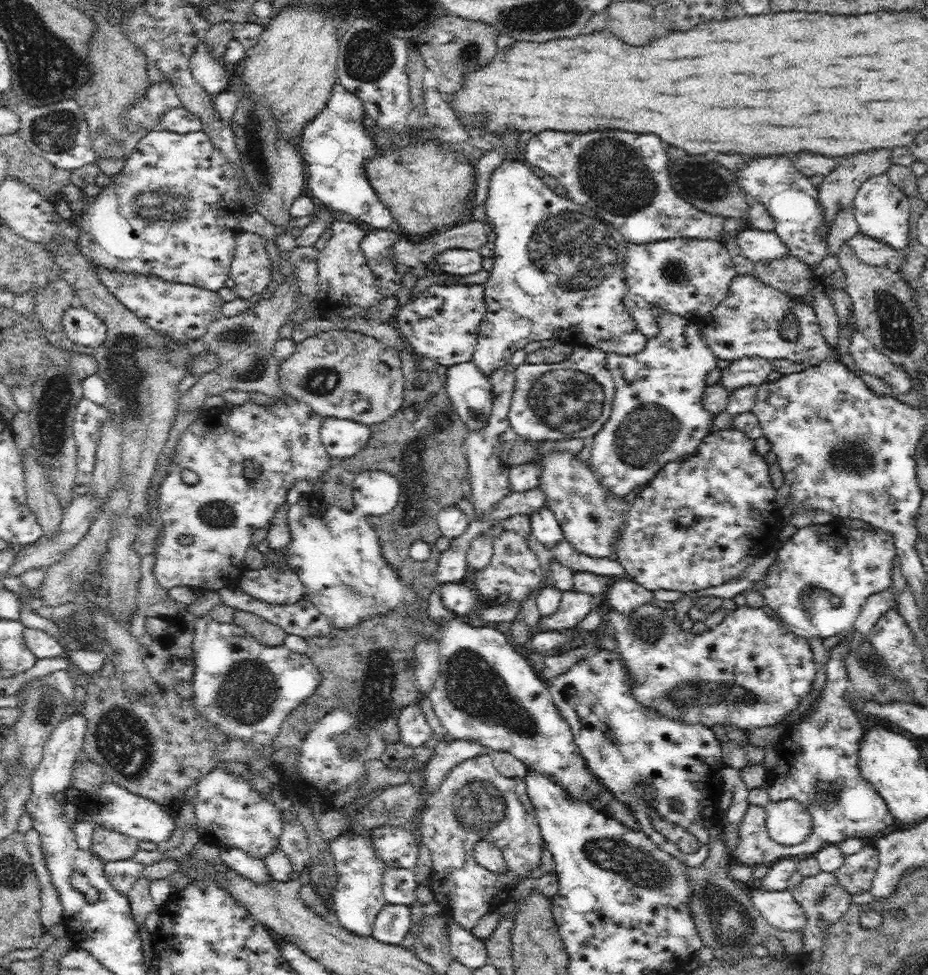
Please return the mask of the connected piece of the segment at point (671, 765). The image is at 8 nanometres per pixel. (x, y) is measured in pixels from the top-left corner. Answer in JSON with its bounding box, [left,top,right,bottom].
[548,649,726,867]

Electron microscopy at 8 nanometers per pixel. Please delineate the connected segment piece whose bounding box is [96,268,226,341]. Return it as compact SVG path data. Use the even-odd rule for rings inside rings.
M97 268L102 285L119 299L137 318L160 333L166 333L172 339L185 341L199 339L206 334L208 325L219 317L222 306L226 304L218 291L203 289L185 283L165 282L163 278L144 274L123 274L116 270Z

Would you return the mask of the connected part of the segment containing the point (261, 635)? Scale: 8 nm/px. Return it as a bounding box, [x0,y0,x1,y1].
[234,610,287,646]

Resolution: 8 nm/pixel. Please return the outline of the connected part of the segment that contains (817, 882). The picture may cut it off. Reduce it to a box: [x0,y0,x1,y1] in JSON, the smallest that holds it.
[791,870,852,958]

